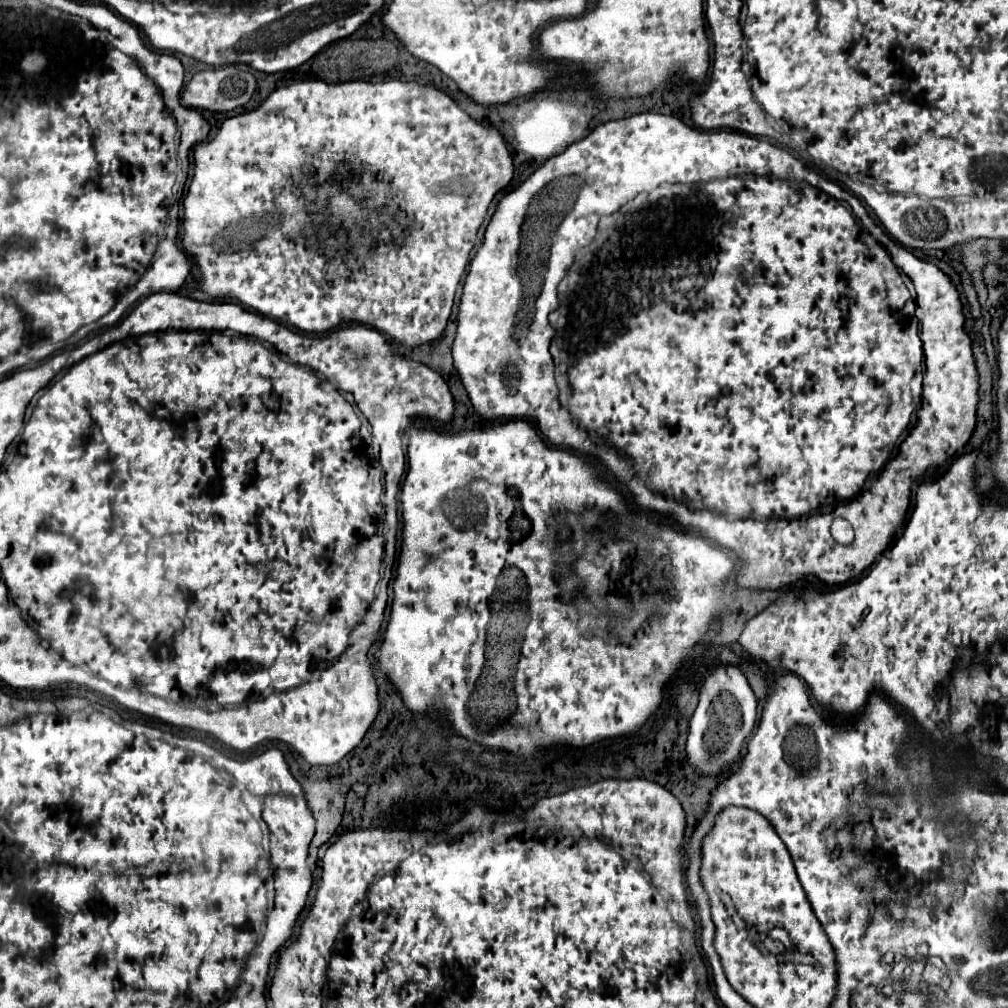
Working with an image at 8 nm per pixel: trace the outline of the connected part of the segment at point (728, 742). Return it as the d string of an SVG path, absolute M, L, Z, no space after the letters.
M717 665L699 687L699 705L691 717L687 739L687 759L705 775L721 775L729 769L741 753L745 739L751 735L757 721L757 699L735 665Z

